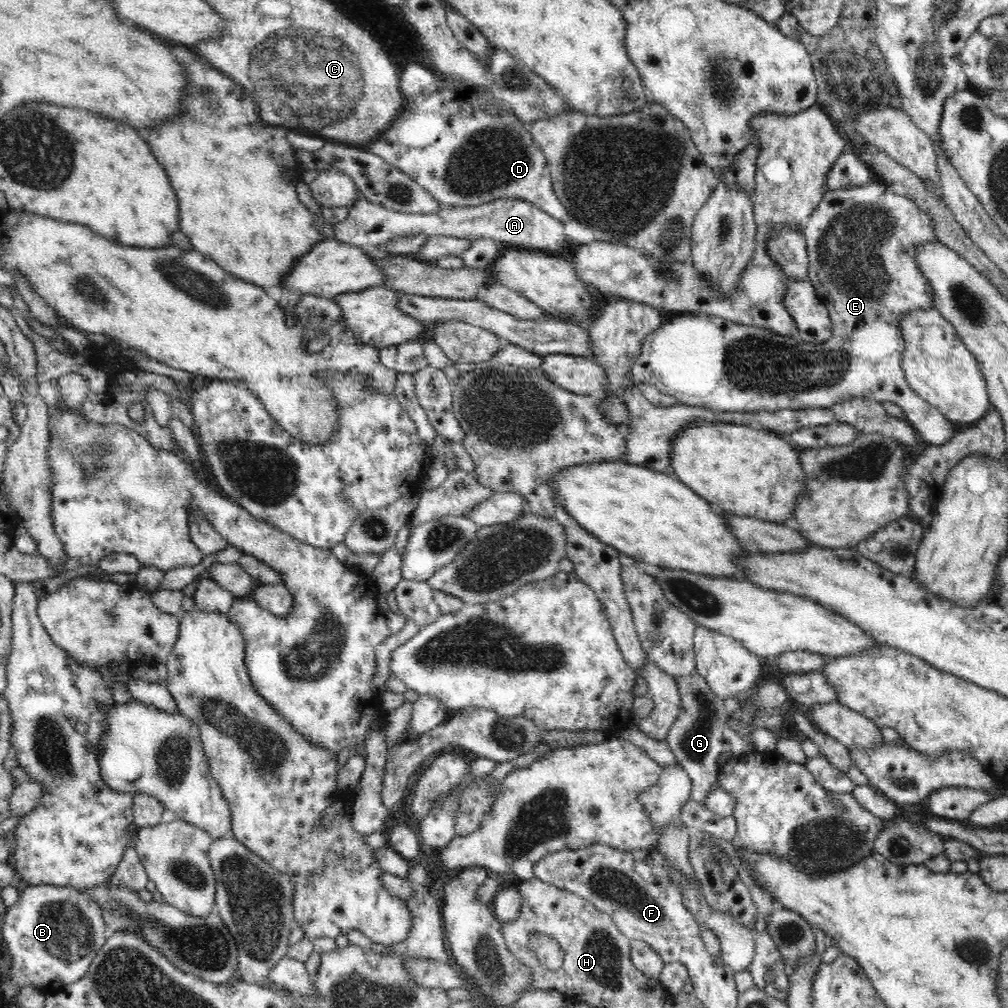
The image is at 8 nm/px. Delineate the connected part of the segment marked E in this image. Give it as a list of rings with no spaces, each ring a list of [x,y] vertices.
[[[875,180],[864,186],[828,191],[802,232],[809,258],[807,278],[815,286],[831,318],[832,334],[826,342],[808,344],[765,328],[739,325],[716,316],[673,314],[645,338],[642,352],[630,368],[632,384],[652,385],[682,403],[709,406],[722,413],[830,408],[852,397],[893,402],[902,407],[906,420],[923,442],[931,446],[950,442],[957,433],[954,423],[911,389],[901,365],[906,343],[898,329],[900,314],[934,308],[931,286],[915,261],[916,246],[938,242],[931,218],[911,199],[902,193],[890,192],[888,186]]]

